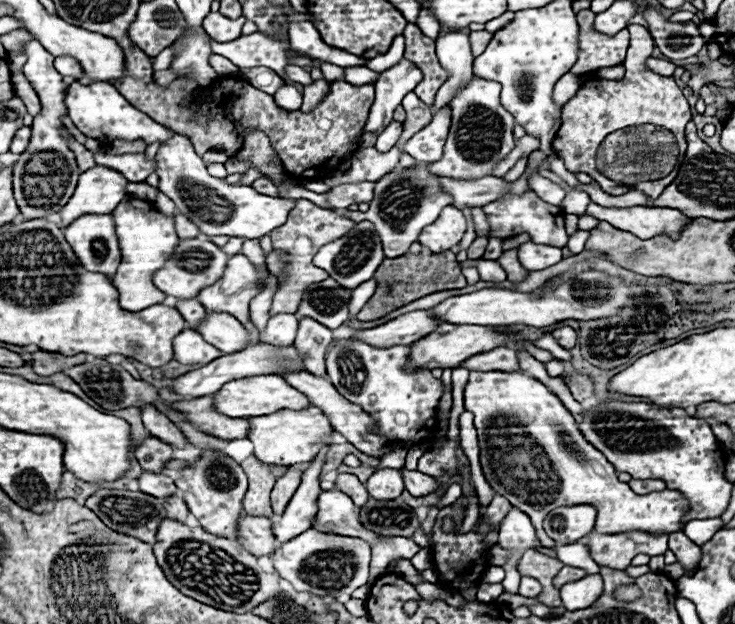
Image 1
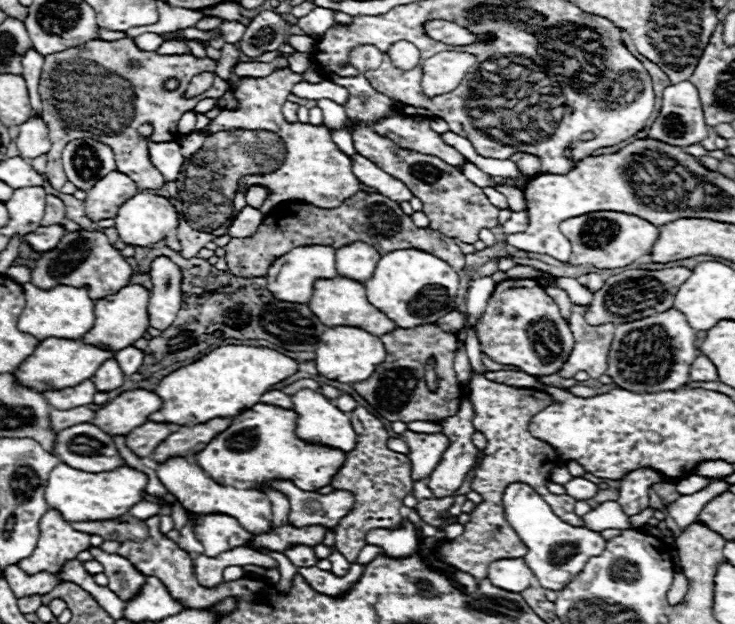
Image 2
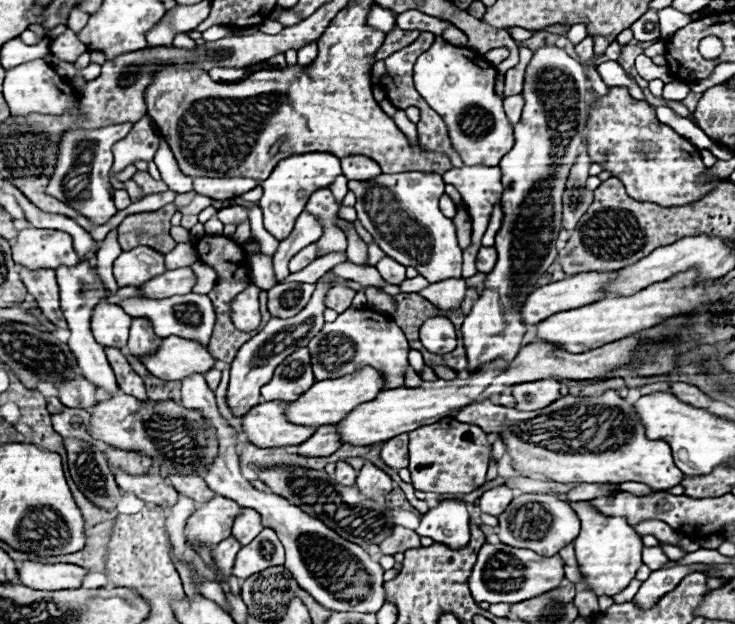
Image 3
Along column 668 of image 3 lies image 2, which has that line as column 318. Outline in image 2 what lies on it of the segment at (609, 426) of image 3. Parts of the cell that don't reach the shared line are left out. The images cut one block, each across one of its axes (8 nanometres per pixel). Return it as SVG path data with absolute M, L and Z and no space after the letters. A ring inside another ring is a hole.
M256 404L254 408L248 408L242 414L234 416L232 424L220 436L216 436L216 440L212 440L212 444L208 444L208 448L204 448L204 452L196 454L198 466L218 484L234 486L234 488L262 490L272 503L272 528L280 528L280 526L288 524L290 504L281 492L270 488L266 482L270 482L270 480L292 480L298 488L316 488L318 490L322 486L330 484L332 476L340 470L340 466L344 462L344 452L330 450L324 446L306 444L304 440L296 438L294 428L296 428L296 412L294 410L280 410L276 406Z

